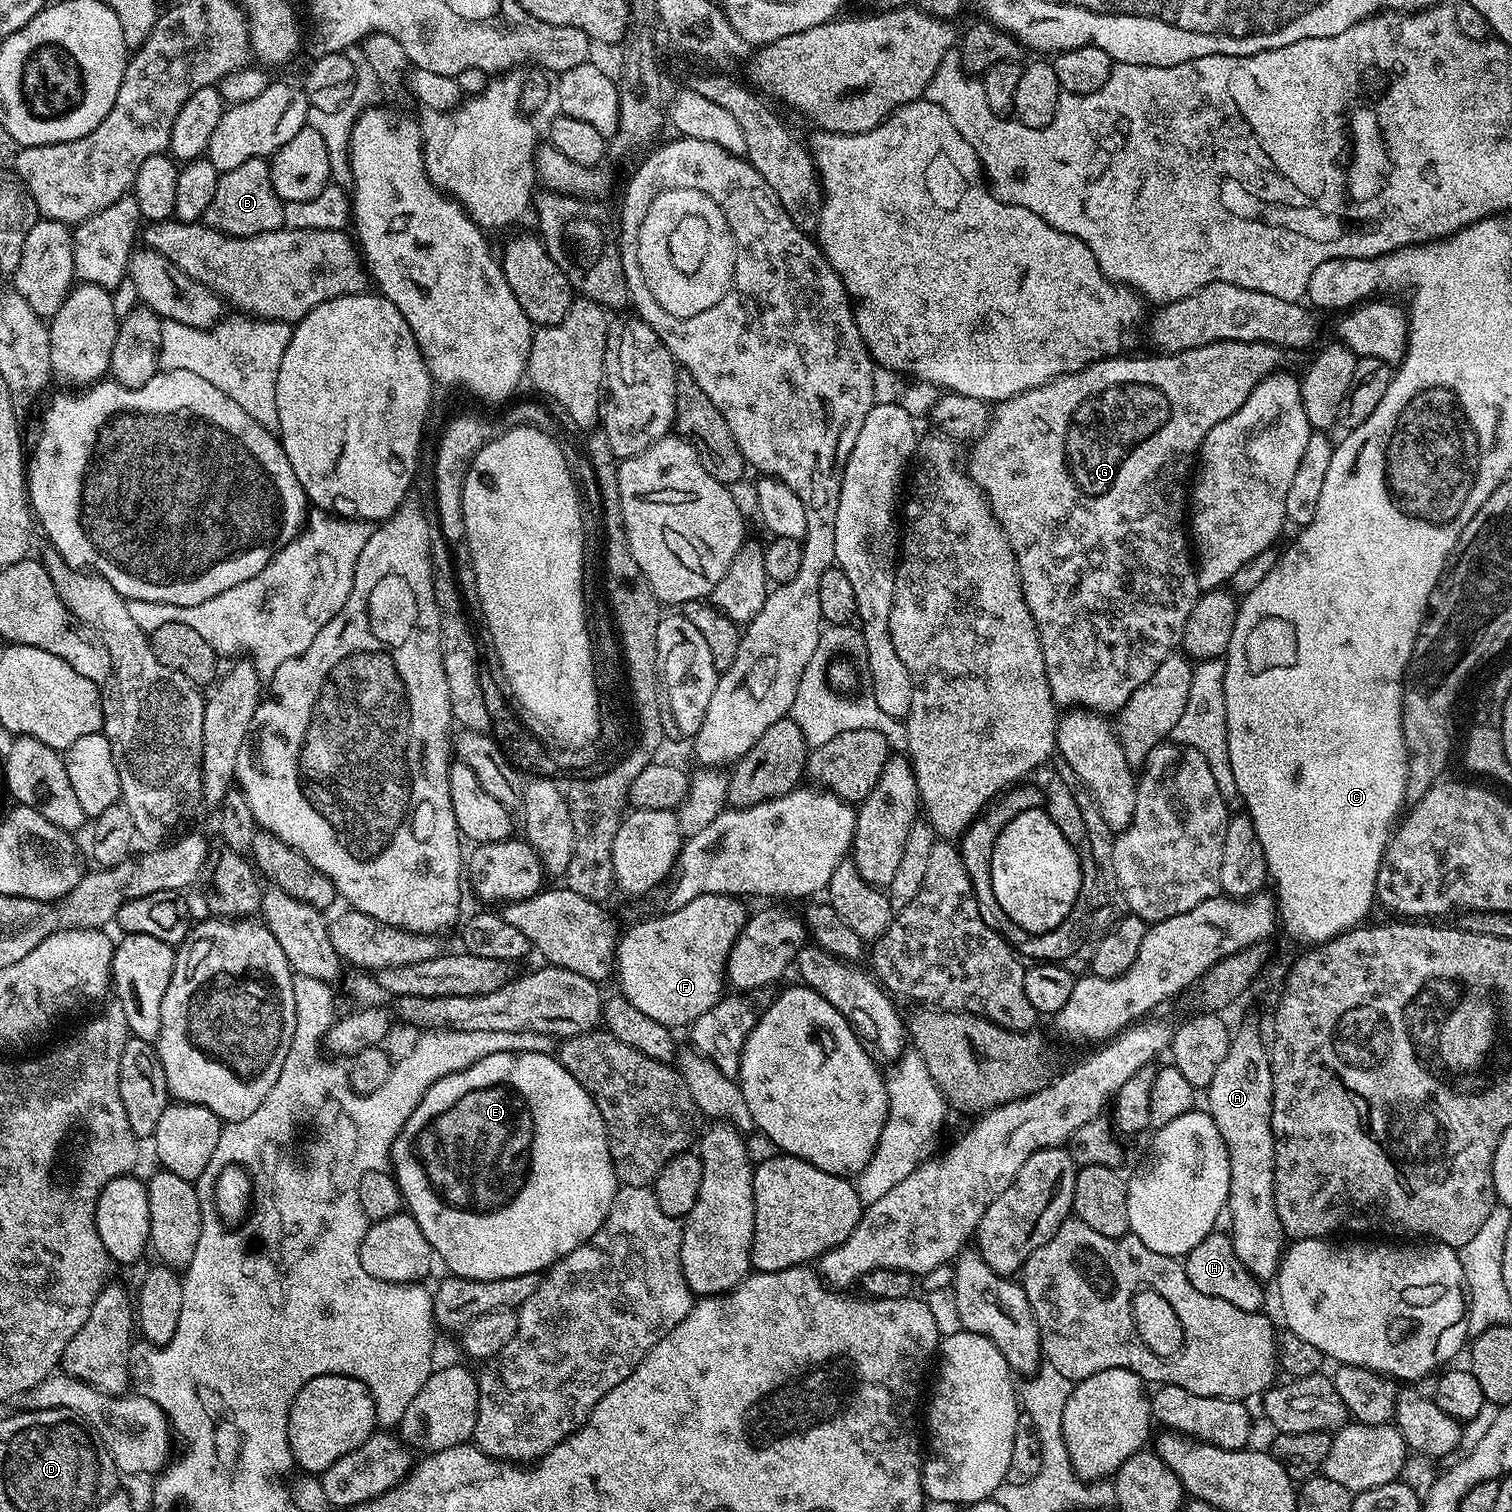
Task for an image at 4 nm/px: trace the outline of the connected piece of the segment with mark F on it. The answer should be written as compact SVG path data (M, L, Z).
M702 894L694 902L686 902L682 910L653 915L652 920L636 924L628 933L619 937L616 946L615 979L620 979L619 991L638 1011L654 1018L662 1026L671 1030L687 1029L706 1010L710 1010L725 995L726 965L738 934L748 920L749 909L743 908L735 896L722 894Z

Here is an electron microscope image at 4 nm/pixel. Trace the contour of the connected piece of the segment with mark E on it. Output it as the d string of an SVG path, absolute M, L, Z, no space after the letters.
M499 1052L498 1054L490 1054L490 1058L482 1058L478 1062L474 1062L474 1066L470 1066L466 1070L462 1070L458 1074L443 1076L441 1080L434 1082L434 1086L430 1086L430 1090L426 1090L426 1094L418 1102L414 1114L410 1114L406 1126L402 1126L398 1138L392 1144L392 1151L390 1153L390 1172L396 1181L398 1190L404 1195L404 1203L408 1215L414 1218L414 1222L418 1222L418 1226L422 1226L422 1234L426 1234L426 1242L430 1242L433 1253L435 1253L439 1259L440 1256L444 1259L444 1264L448 1267L447 1271L451 1273L451 1275L470 1278L471 1280L514 1278L518 1274L540 1274L551 1268L552 1265L557 1264L566 1254L578 1250L578 1246L582 1246L586 1243L587 1240L600 1229L602 1222L608 1217L608 1212L612 1208L612 1203L616 1197L616 1189L618 1187L616 1171L612 1165L610 1150L608 1149L608 1131L604 1125L602 1114L594 1102L594 1098L590 1098L590 1094L582 1087L582 1085L580 1085L578 1078L574 1078L574 1074L570 1074L570 1070L563 1068L555 1055L547 1052Z

